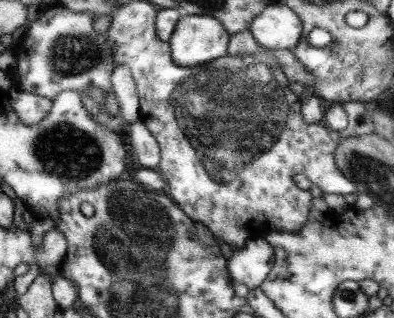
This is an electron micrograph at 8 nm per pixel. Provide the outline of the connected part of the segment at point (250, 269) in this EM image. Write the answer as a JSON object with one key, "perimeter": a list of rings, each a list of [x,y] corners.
{"perimeter":[[[261,237],[248,239],[241,249],[232,249],[226,268],[232,280],[245,285],[248,290],[263,283],[274,261],[271,246]]]}

